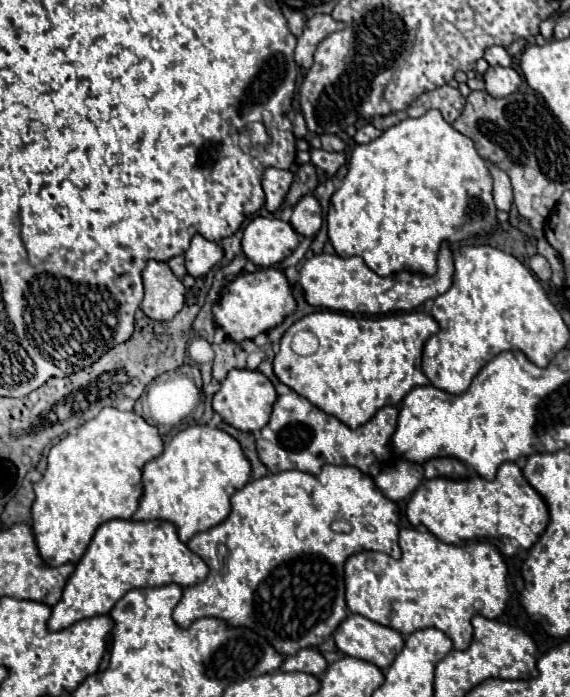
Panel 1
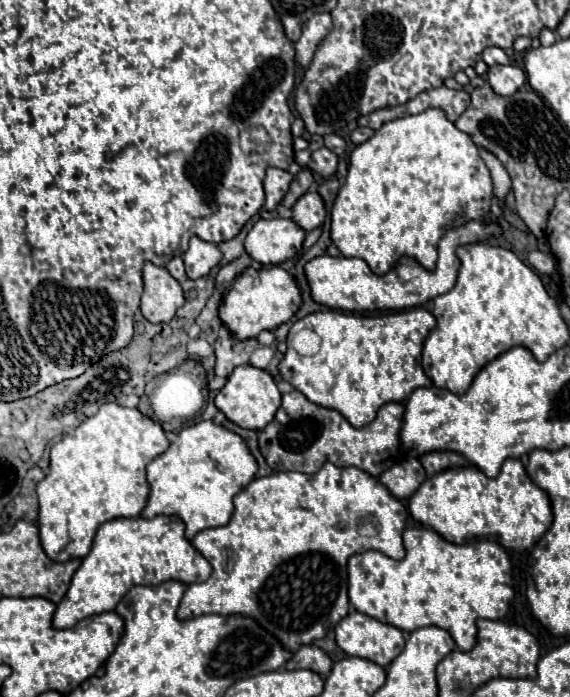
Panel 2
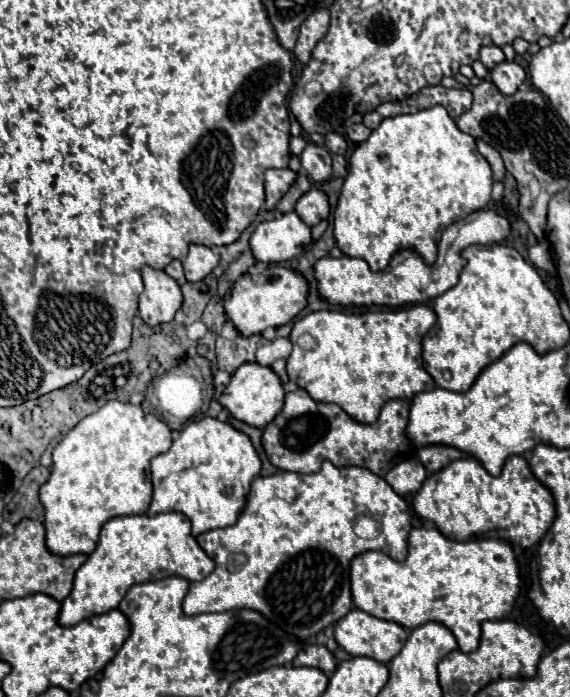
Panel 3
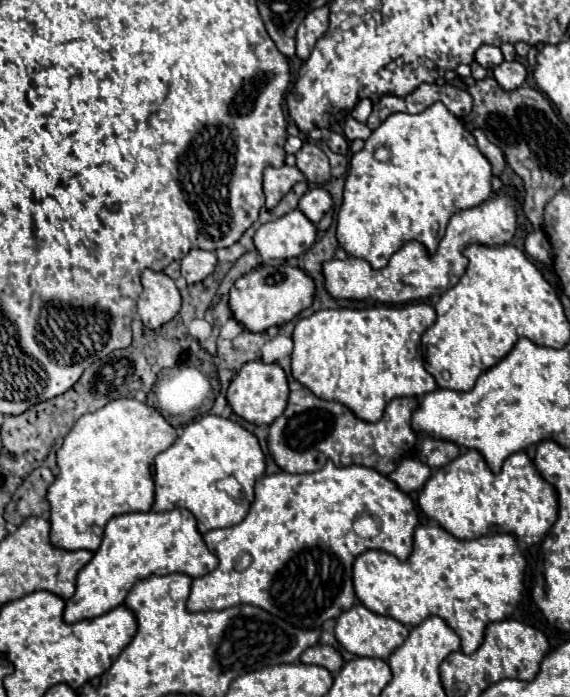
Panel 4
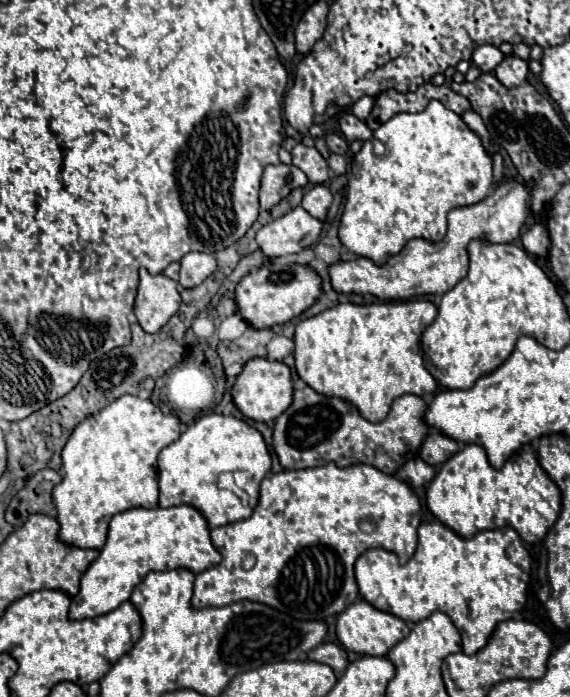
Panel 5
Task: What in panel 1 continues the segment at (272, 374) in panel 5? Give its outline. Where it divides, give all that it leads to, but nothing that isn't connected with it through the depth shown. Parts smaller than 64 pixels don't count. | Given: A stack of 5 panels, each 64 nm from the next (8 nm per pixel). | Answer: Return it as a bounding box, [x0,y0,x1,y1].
[212,370,278,432]

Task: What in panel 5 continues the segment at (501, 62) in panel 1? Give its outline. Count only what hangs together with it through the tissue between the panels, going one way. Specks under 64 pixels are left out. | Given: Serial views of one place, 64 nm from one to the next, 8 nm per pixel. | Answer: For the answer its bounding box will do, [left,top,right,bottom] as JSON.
[472,46,504,72]

